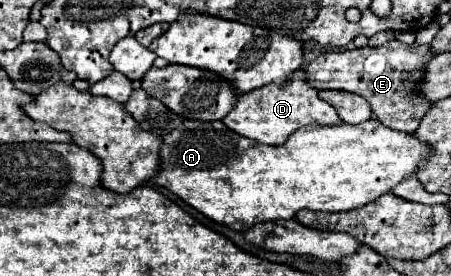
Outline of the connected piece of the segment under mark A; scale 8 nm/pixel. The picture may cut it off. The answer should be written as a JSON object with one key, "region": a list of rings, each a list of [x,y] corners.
{"region":[[[368,119],[360,125],[306,125],[294,131],[288,141],[278,147],[250,141],[230,131],[222,121],[184,121],[162,137],[160,171],[150,181],[172,191],[210,221],[226,225],[234,231],[246,231],[254,223],[290,219],[300,209],[350,211],[364,207],[380,195],[390,193],[402,179],[414,175],[418,163],[428,155],[430,147],[420,143],[414,135],[392,131],[378,123],[378,119]]]}

